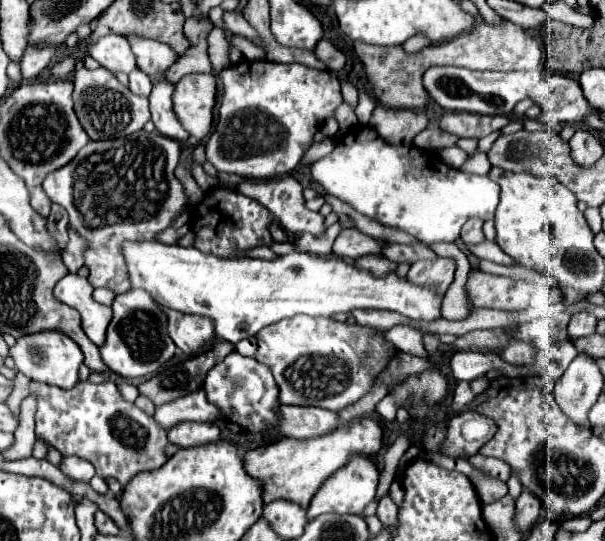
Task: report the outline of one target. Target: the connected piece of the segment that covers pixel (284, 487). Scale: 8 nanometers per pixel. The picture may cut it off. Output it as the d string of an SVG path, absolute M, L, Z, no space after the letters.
M360 418L344 428L338 428L330 434L312 438L312 440L296 440L296 438L280 438L272 444L260 446L256 450L248 450L244 454L244 468L248 476L254 476L262 484L262 502L270 504L278 498L296 502L306 508L320 488L320 484L344 466L350 456L370 456L376 454L382 446L382 430L374 418Z

